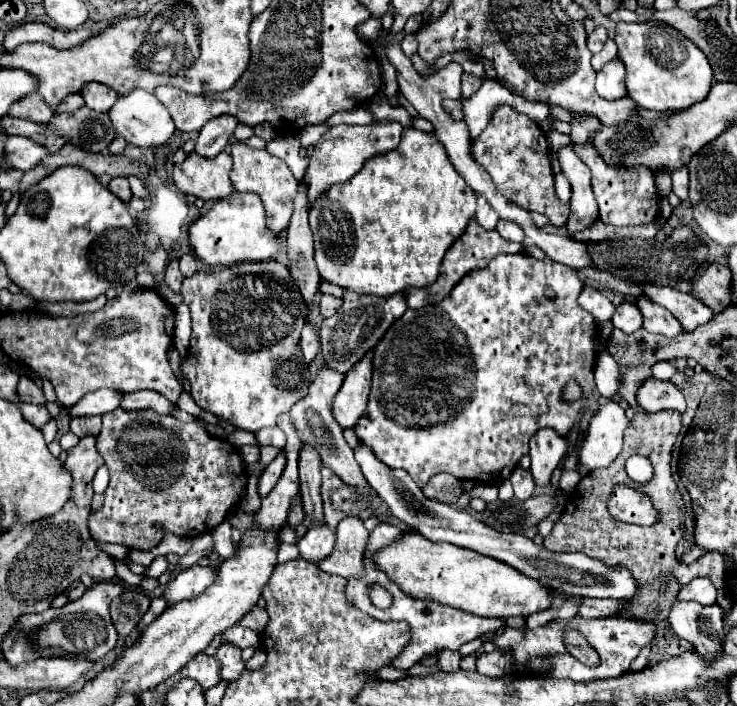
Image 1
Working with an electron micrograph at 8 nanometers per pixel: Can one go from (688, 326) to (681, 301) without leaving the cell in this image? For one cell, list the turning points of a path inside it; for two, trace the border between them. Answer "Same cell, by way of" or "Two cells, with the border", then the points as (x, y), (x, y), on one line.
Same cell, by way of (686, 313)

